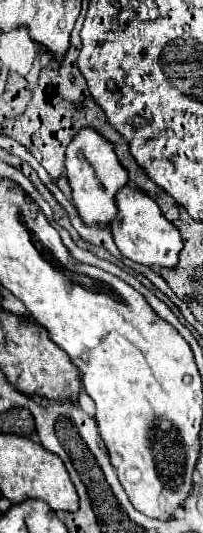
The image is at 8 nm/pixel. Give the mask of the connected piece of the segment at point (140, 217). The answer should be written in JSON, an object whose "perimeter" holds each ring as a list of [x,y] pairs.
{"perimeter":[[[129,185],[117,191],[115,205],[117,215],[111,221],[111,233],[121,255],[149,267],[175,267],[179,251],[183,249],[183,239],[175,225],[165,219],[159,205],[147,193]]]}

